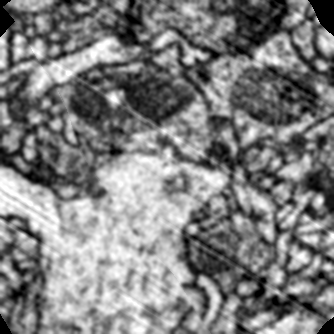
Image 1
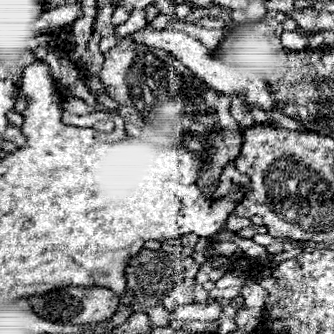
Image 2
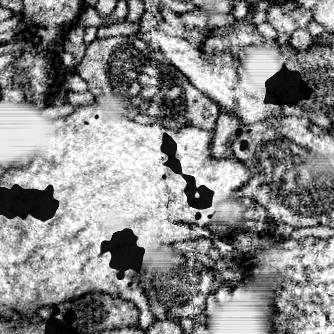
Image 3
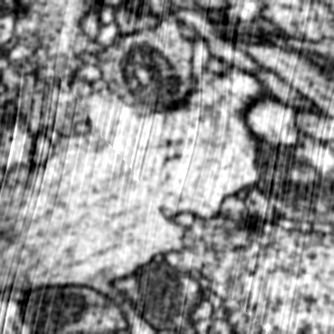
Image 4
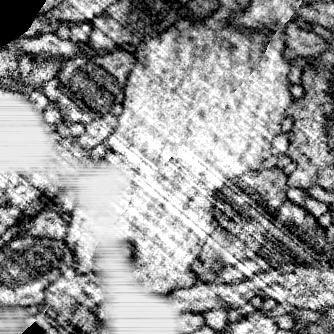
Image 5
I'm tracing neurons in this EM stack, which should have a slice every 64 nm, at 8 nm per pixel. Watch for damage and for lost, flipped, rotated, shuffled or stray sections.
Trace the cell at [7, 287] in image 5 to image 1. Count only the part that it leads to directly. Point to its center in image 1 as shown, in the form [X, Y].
[267, 91]

